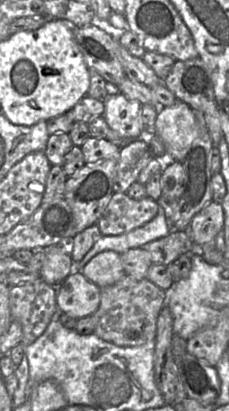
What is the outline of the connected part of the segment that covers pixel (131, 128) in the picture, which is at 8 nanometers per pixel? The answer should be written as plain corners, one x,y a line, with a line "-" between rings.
118,92
110,94
104,100
104,107
103,118
121,139
141,136
142,104
139,101
129,99
122,92

